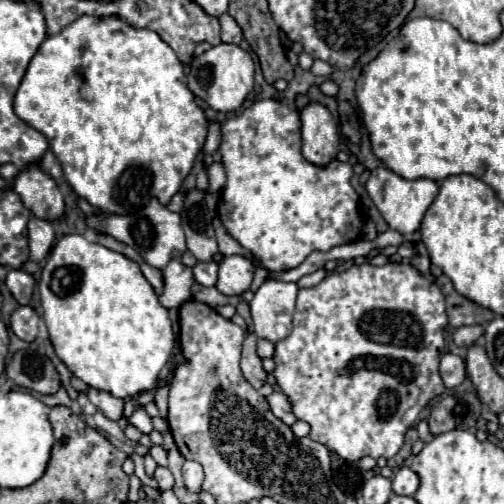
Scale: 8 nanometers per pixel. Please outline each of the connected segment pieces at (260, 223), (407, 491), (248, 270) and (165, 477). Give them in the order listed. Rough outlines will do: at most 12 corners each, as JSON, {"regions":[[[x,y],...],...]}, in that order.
{"regions":[[[300,115],[222,125],[218,215],[270,271],[362,239],[352,165],[300,153]],[[402,465],[392,477],[396,495],[414,495],[418,475]],[[242,255],[224,257],[216,289],[240,295],[250,289],[254,265]],[[158,467],[154,479],[160,489],[172,489],[174,477],[170,469]]]}

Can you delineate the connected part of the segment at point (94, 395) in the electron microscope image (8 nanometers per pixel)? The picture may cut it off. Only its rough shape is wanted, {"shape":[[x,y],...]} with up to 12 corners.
{"shape":[[88,387],[86,395],[106,417],[118,421],[124,401]]}

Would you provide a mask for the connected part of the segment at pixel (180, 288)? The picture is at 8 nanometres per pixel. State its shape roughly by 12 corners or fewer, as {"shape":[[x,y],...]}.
{"shape":[[172,259],[160,303],[170,309],[190,301],[192,269]]}

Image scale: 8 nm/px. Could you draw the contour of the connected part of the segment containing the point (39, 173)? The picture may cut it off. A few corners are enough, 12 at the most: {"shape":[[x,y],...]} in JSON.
{"shape":[[40,167],[24,169],[14,191],[34,217],[56,221],[64,197]]}

